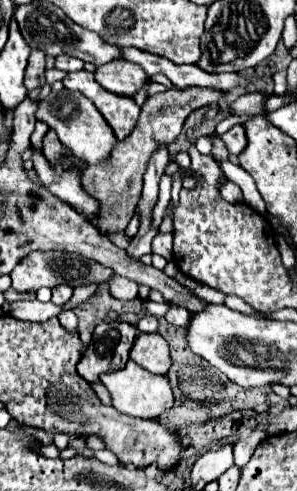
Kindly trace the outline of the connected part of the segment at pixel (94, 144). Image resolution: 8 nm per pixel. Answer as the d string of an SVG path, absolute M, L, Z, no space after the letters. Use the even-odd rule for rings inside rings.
M65 88L57 94L51 92L47 98L39 100L37 120L47 122L57 132L63 146L67 146L73 156L85 160L87 164L105 164L105 160L109 160L109 152L117 144L117 138L113 136L109 124L101 120L101 112L97 112L97 108L93 108L93 102L79 92L69 92Z

